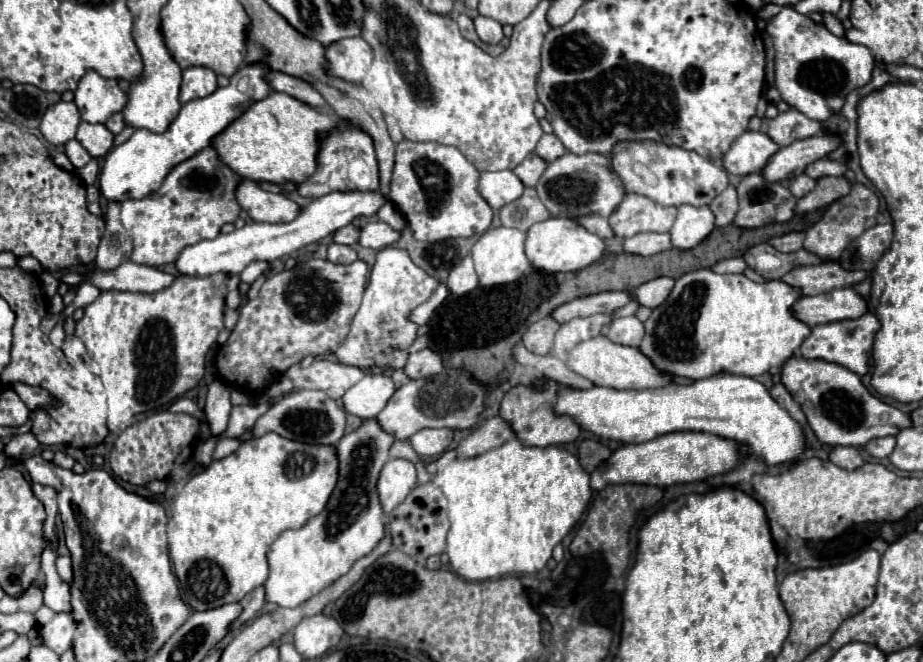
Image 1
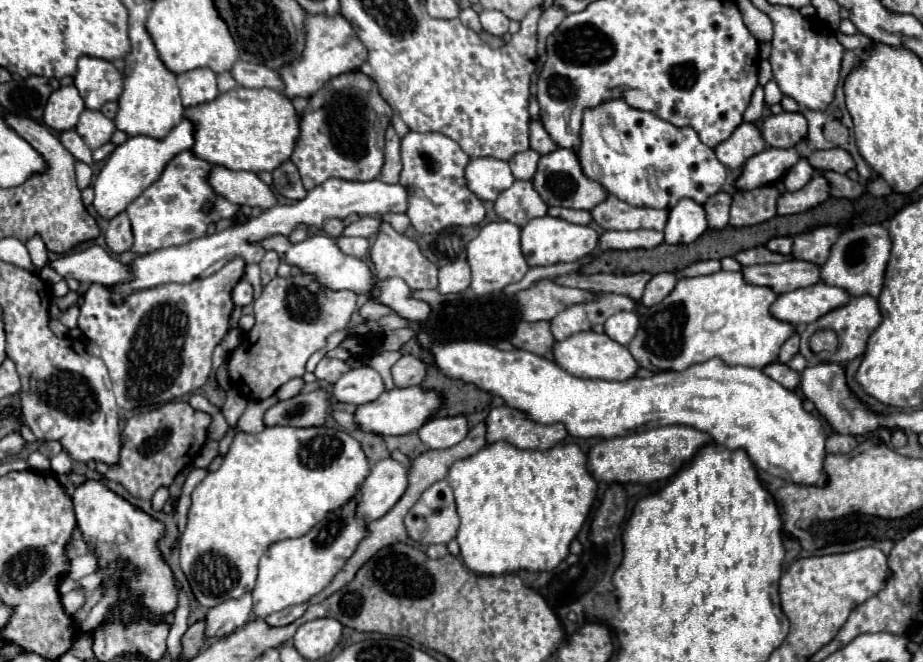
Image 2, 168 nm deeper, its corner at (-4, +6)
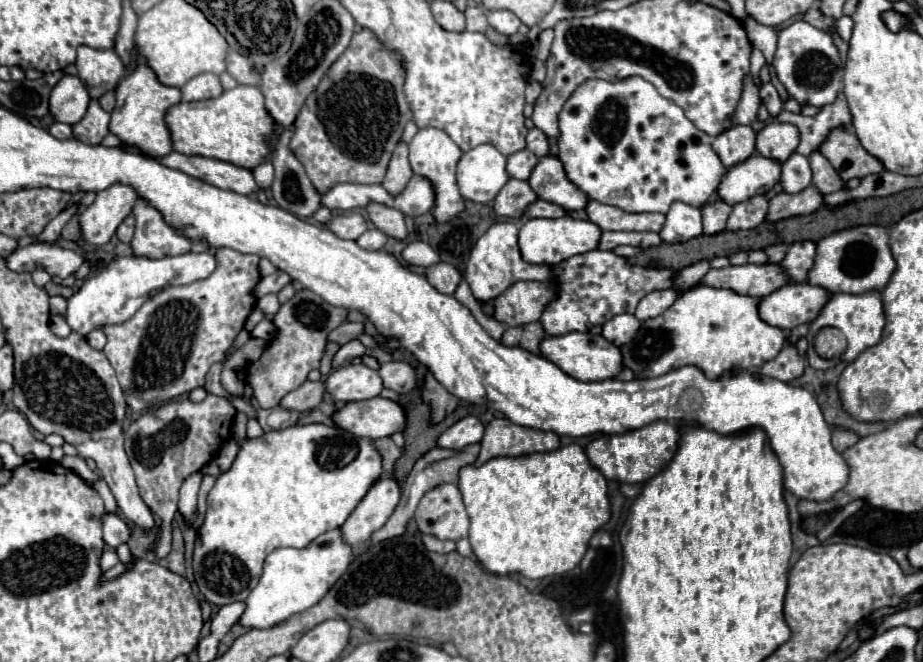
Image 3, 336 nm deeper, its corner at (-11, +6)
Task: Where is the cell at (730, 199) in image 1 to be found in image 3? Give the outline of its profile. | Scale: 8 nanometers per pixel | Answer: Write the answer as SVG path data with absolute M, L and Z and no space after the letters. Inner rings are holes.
M717 199L713 203L707 203L701 207L701 215L703 215L703 235L715 235L719 231L725 231L727 219L731 215L731 205L727 205L725 201Z

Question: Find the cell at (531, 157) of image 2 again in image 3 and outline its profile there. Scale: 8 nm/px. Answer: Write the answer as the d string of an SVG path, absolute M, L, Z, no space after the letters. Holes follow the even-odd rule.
M521 149L507 157L507 173L509 173L509 177L515 177L515 179L529 179L537 161L539 159L535 155L531 155L531 151Z

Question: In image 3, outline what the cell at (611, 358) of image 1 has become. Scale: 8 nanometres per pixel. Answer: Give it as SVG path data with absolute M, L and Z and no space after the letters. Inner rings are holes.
M567 333L561 337L547 337L539 345L541 355L545 359L551 359L551 363L559 363L563 367L563 373L579 379L579 381L599 381L599 379L611 379L621 371L621 351L611 345L601 335L591 333Z

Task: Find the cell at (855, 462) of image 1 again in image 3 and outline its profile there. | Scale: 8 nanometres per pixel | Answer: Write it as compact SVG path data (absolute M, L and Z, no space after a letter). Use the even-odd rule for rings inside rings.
M833 429L833 431L831 431L831 441L833 441L835 451L843 453L847 447L855 445L855 443L859 441L859 437L857 437L853 431L845 431L845 429Z

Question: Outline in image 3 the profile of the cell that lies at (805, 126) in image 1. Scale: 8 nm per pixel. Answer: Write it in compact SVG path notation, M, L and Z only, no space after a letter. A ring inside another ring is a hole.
M771 121L757 133L755 151L763 157L783 163L797 149L797 145L799 145L799 131L795 125Z

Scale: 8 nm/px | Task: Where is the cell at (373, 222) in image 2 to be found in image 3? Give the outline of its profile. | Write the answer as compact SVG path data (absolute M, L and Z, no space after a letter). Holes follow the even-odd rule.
M359 213L337 215L331 219L331 223L327 223L327 229L341 239L357 239L359 235L363 235L363 231L367 231L367 219Z

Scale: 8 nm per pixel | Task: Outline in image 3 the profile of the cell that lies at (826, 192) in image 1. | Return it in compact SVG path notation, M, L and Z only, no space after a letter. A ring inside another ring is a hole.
M809 185L801 193L789 195L789 193L777 193L769 199L769 209L767 209L767 221L781 221L787 217L795 215L809 215L823 207L821 193Z

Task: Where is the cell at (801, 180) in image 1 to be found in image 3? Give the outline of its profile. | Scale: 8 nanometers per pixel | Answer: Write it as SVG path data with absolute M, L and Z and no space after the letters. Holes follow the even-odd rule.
M795 153L791 159L781 163L781 181L785 193L799 193L811 185L811 167L807 157Z

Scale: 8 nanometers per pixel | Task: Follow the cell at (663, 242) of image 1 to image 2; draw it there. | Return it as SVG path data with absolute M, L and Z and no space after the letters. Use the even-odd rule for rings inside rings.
M606 231L600 237L600 249L654 249L664 241L662 231Z

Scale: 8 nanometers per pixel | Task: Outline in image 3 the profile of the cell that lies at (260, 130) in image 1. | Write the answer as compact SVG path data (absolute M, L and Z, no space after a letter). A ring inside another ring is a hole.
M239 85L215 99L171 105L165 113L165 123L171 133L171 141L175 137L177 153L215 157L245 169L265 163L269 155L269 141L275 139L275 123L263 107L263 95L259 87L251 85Z

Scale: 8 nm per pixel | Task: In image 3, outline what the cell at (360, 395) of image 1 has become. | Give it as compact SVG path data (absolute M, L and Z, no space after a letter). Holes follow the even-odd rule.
M363 363L333 369L325 379L325 391L333 401L361 401L377 397L383 389L379 373Z

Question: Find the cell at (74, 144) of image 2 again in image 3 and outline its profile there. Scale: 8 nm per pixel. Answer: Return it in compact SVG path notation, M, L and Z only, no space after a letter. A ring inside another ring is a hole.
M53 123L53 125L49 127L49 133L51 133L53 137L57 137L57 139L69 139L69 137L73 137L71 127L69 127L67 123Z

